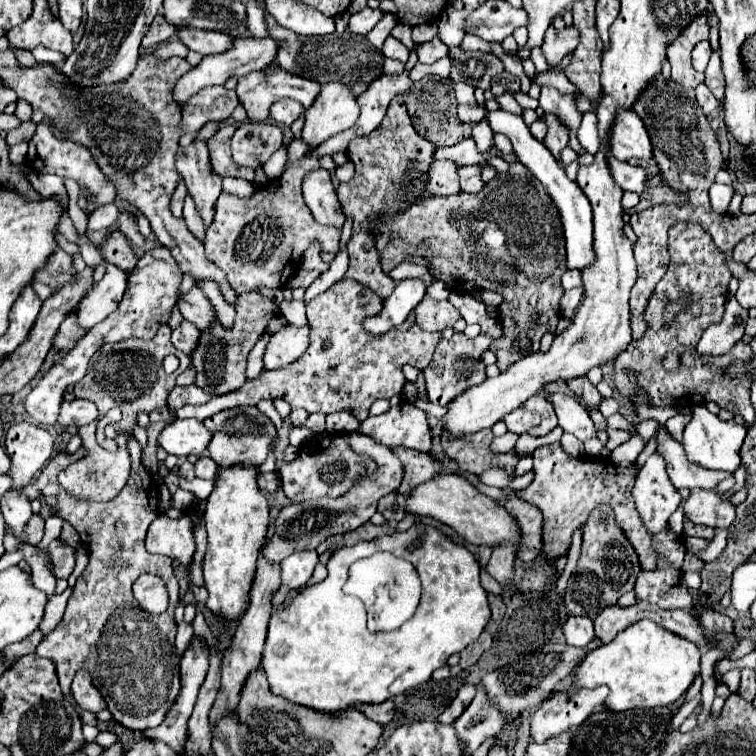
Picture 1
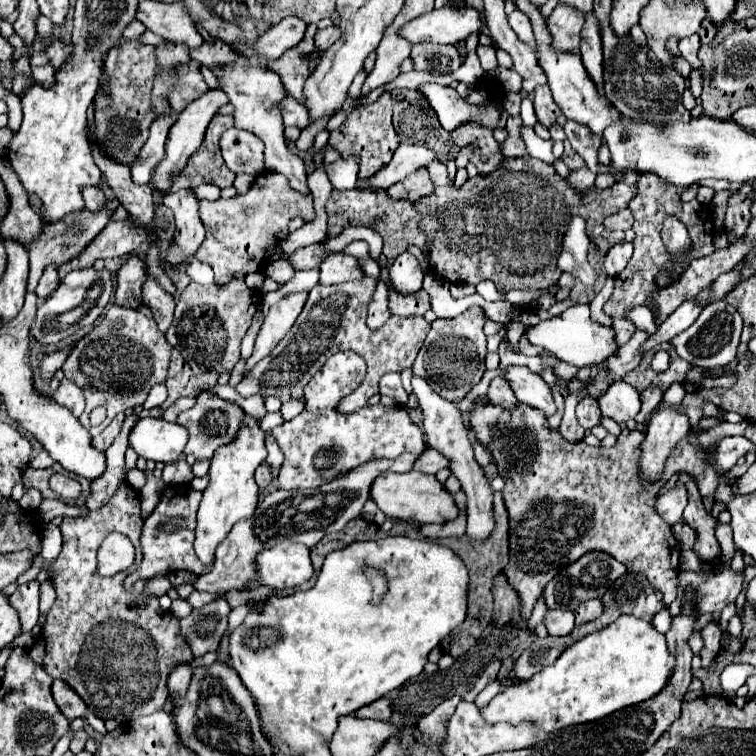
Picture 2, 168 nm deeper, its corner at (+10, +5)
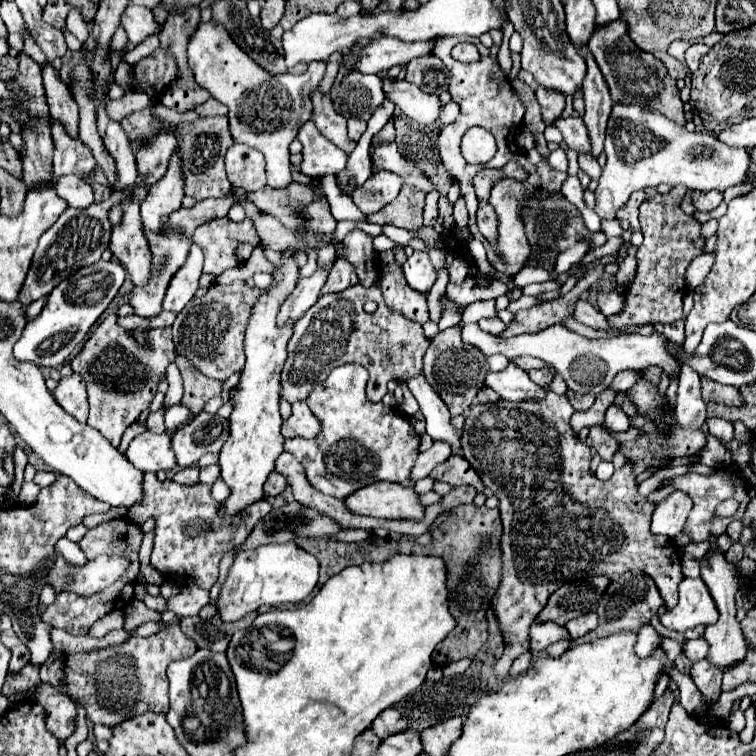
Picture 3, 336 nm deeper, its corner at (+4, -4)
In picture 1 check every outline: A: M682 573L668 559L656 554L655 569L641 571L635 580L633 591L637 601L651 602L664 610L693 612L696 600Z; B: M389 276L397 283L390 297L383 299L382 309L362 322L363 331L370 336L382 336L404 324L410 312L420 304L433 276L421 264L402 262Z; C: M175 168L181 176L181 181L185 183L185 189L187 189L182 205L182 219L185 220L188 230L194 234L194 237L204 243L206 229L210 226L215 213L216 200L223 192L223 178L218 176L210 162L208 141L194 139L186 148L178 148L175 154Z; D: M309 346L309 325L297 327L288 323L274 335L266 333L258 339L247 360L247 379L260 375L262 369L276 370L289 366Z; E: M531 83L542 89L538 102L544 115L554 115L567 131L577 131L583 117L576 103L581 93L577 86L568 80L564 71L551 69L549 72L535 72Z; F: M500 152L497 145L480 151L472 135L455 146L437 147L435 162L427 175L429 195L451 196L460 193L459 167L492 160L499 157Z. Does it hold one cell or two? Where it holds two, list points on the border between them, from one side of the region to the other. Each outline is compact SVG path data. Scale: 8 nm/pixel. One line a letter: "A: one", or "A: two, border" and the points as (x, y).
A: one
B: two, border (397, 283), (401, 279), (417, 278), (426, 287)
C: two, border (186, 193), (191, 197), (195, 204), (194, 207), (206, 227)
D: two, border (272, 334), (261, 352), (264, 368)
E: two, border (541, 88), (551, 86), (560, 92), (571, 95), (575, 99)
F: two, border (435, 160), (449, 158), (458, 167)

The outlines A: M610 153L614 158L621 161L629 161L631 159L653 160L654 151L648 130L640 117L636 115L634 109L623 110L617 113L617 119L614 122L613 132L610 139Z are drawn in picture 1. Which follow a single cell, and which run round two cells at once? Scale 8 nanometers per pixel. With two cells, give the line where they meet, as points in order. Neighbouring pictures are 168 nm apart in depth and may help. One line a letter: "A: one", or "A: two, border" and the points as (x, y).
A: one

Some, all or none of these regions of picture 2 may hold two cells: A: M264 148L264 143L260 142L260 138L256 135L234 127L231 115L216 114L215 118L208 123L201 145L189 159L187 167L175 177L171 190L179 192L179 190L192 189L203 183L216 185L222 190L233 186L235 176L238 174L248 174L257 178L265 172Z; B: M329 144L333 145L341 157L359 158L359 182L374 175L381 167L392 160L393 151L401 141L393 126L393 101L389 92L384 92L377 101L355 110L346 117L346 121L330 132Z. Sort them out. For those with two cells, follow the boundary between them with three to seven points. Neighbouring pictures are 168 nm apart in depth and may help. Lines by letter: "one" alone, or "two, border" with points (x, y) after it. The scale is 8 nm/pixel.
A: two, border (233, 126), (229, 127), (219, 137), (218, 145), (223, 163), (235, 175)
B: one

